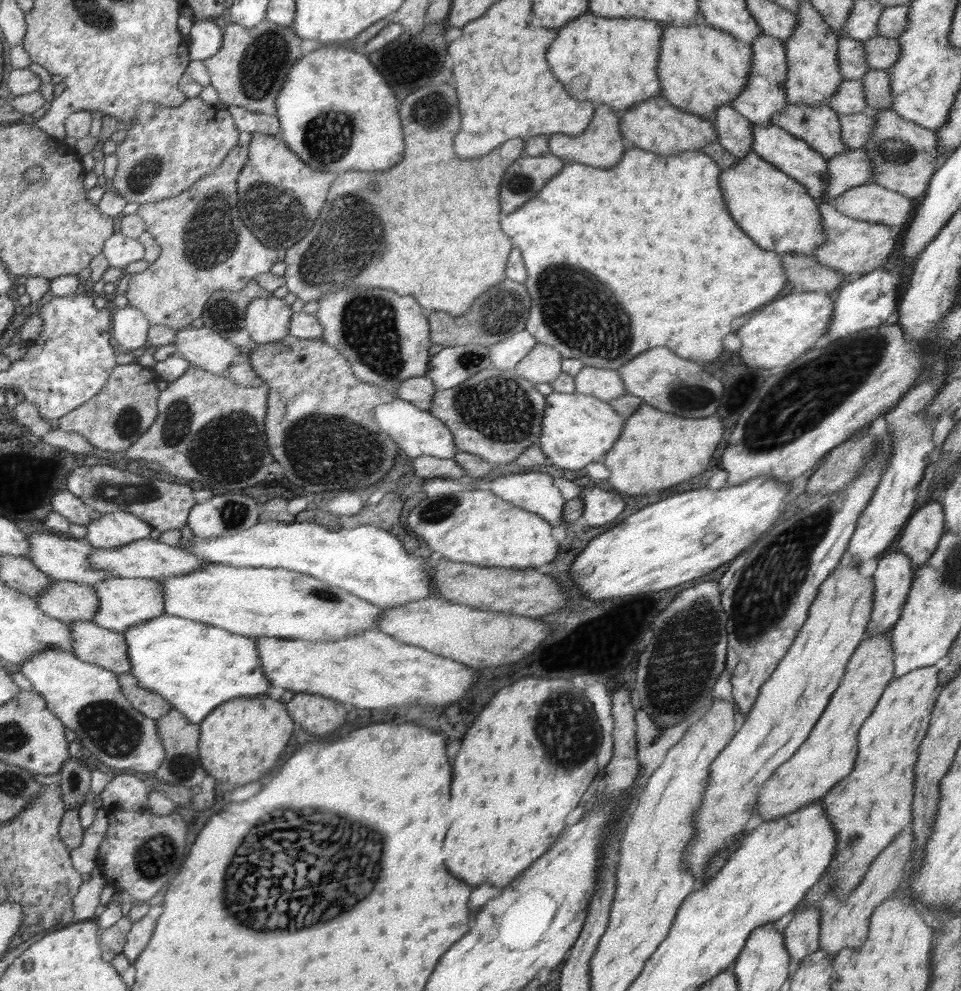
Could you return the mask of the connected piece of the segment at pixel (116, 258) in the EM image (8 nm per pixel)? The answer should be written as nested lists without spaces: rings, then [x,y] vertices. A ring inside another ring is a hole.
[[[118,232],[108,238],[102,253],[108,259],[110,267],[124,270],[130,262],[144,258],[145,248],[139,239]]]

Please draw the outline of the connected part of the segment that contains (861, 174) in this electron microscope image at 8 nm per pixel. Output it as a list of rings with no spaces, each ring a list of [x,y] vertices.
[[[862,148],[844,151],[827,159],[829,181],[825,196],[835,199],[843,192],[858,185],[868,183],[873,175],[871,158],[867,157]]]

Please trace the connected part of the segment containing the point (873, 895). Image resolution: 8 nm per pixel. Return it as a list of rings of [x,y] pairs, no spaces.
[[[898,833],[894,840],[882,850],[878,858],[871,862],[866,874],[847,899],[837,901],[839,898],[830,891],[816,904],[820,921],[819,948],[826,952],[830,962],[834,962],[840,950],[850,946],[858,948],[864,944],[868,936],[872,913],[904,880],[904,864],[910,860],[912,846],[914,846],[913,837],[910,834]]]

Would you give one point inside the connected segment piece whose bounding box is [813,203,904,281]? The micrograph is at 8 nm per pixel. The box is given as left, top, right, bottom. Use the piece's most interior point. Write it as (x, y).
(855, 247)

